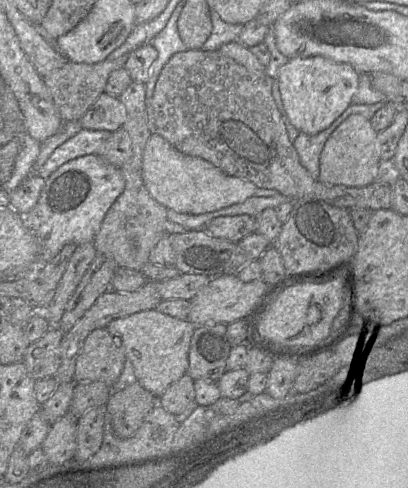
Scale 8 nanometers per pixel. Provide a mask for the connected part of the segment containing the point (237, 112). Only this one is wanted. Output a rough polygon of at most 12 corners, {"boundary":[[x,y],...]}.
{"boundary":[[219,50],[177,52],[151,133],[290,200],[391,209],[391,187],[301,165],[274,79]]}

